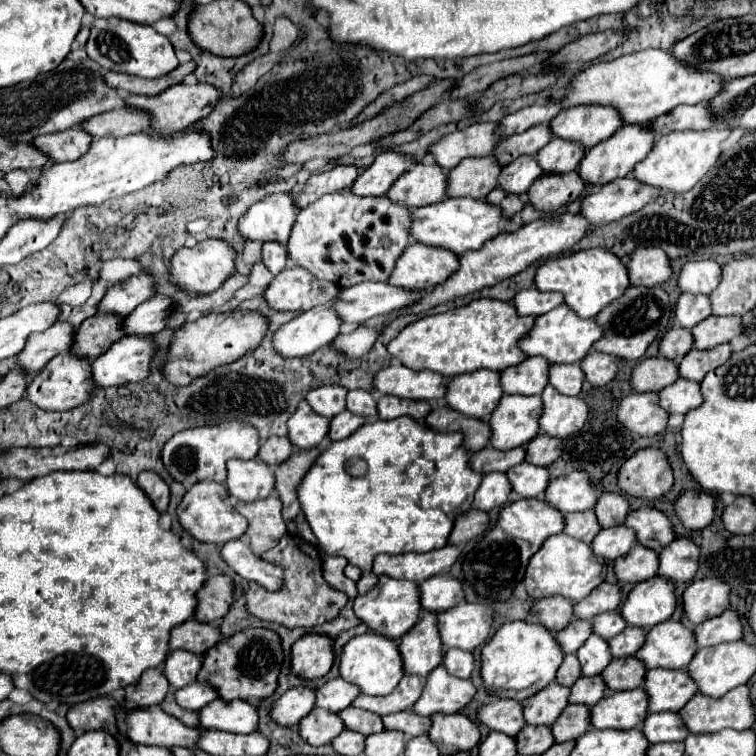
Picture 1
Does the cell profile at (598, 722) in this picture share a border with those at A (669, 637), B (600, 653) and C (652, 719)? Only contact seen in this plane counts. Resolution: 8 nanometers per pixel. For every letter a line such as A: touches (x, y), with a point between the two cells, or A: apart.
A: apart
B: apart
C: touches (644, 719)

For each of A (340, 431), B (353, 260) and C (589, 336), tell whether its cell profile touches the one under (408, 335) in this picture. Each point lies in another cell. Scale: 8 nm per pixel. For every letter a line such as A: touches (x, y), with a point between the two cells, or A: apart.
A: apart
B: apart
C: touches (522, 337)

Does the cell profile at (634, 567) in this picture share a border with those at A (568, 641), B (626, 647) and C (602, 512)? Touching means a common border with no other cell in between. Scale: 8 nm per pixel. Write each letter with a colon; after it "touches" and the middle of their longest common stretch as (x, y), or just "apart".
A: apart
B: apart
C: apart

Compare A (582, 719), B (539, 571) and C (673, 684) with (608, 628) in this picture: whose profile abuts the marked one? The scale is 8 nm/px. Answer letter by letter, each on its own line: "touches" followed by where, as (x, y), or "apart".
A: apart
B: apart
C: apart

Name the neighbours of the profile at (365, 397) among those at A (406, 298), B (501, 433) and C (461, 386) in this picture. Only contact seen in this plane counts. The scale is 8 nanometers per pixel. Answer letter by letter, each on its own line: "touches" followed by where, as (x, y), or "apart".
A: apart
B: apart
C: apart

